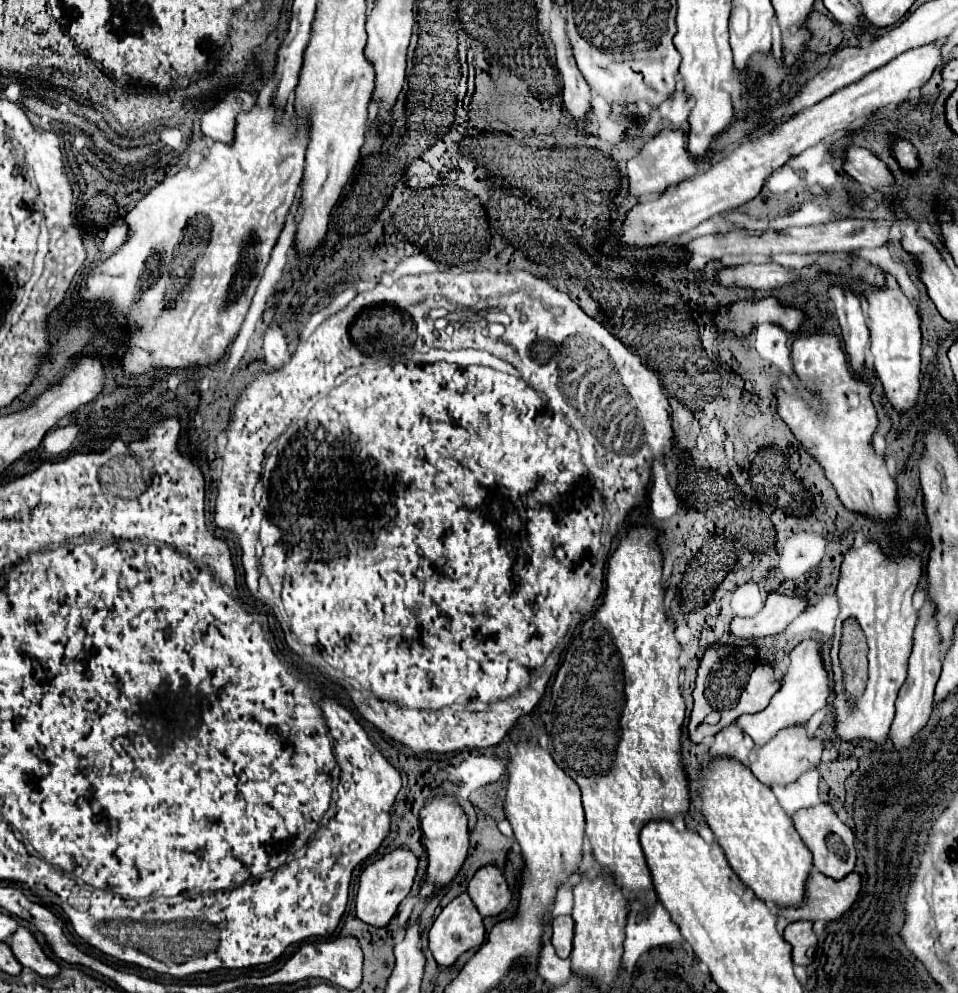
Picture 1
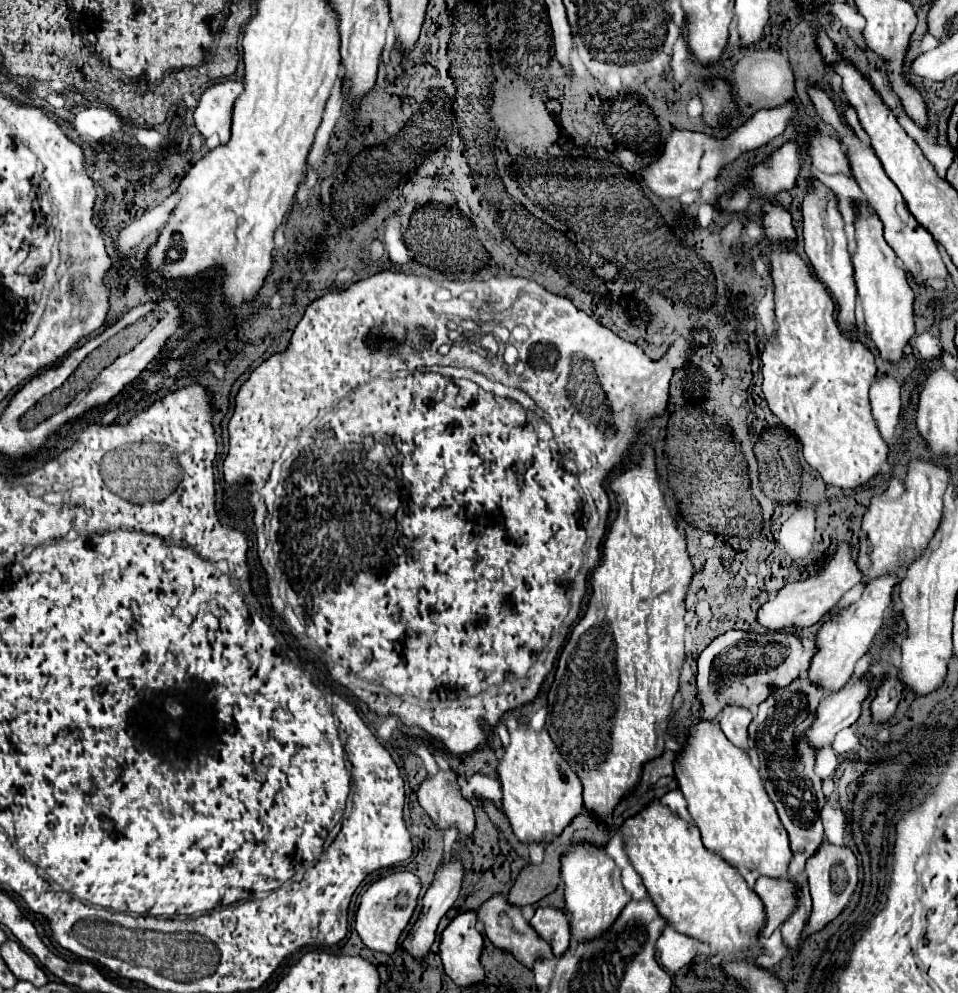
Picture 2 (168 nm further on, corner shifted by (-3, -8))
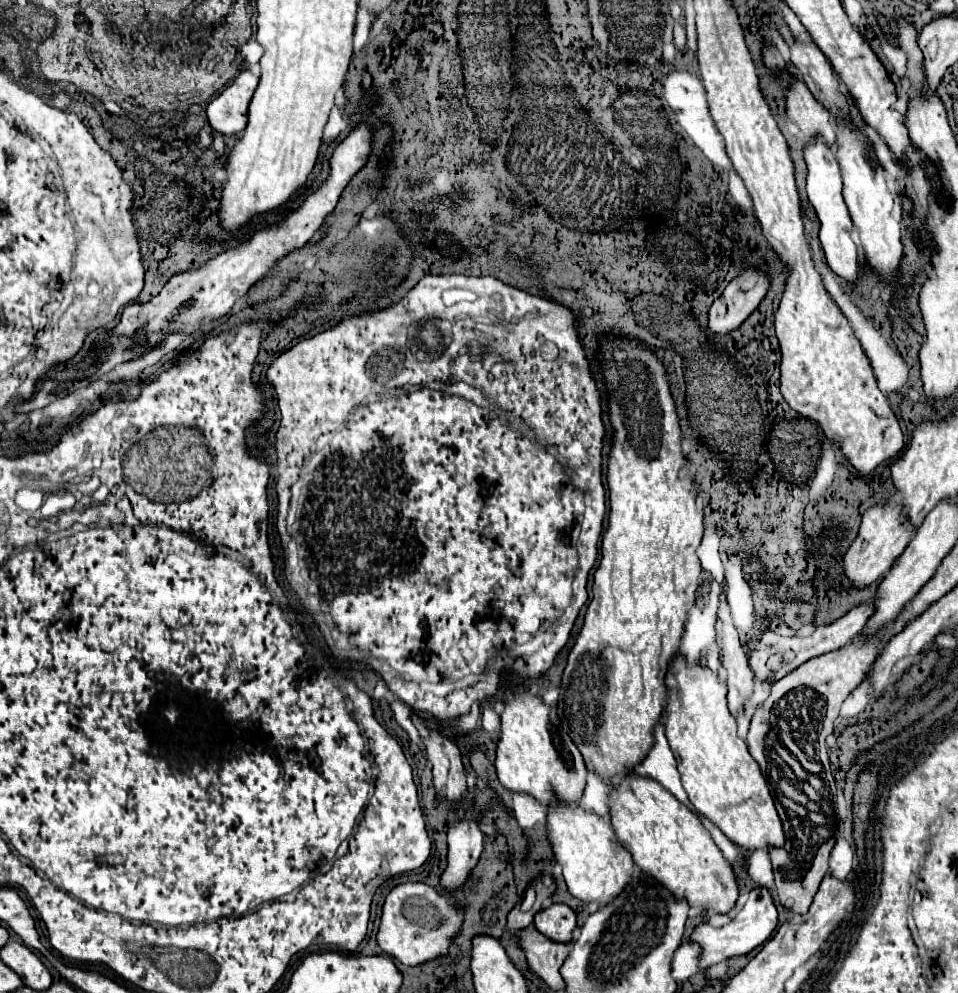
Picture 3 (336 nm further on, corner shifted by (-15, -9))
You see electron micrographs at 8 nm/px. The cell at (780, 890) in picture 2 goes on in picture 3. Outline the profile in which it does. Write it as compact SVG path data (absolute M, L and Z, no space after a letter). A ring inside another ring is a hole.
M752 889L746 905L730 919L730 923L726 923L722 927L712 927L708 923L700 923L692 931L690 939L694 943L700 941L700 947L704 947L704 955L700 957L700 969L708 969L710 965L720 963L734 955L750 953L754 947L766 943L772 937L776 925L778 925L778 909L776 909L776 903L774 903L770 891L768 889Z

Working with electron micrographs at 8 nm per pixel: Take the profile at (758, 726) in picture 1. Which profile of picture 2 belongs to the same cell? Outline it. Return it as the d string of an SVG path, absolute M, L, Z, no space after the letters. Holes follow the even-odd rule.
M886 574L886 576L870 580L858 602L850 604L846 610L834 614L828 622L822 624L818 638L816 638L816 642L820 646L818 646L818 652L812 658L812 664L808 670L808 678L812 682L818 682L826 692L836 692L850 680L856 662L868 652L876 632L880 632L884 626L884 620L892 606L892 596L896 592L898 582L900 582L900 578L894 574L890 574L890 576Z

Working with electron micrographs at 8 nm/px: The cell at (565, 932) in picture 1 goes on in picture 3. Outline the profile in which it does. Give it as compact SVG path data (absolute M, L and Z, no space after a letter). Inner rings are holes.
M550 905L534 917L534 927L552 941L570 943L576 929L576 913L568 905Z

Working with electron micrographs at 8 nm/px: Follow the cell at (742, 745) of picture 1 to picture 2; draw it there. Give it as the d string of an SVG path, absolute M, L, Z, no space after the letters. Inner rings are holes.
M724 706L718 722L726 738L736 744L742 750L748 750L752 746L748 738L748 724L752 720L752 712L742 706Z

